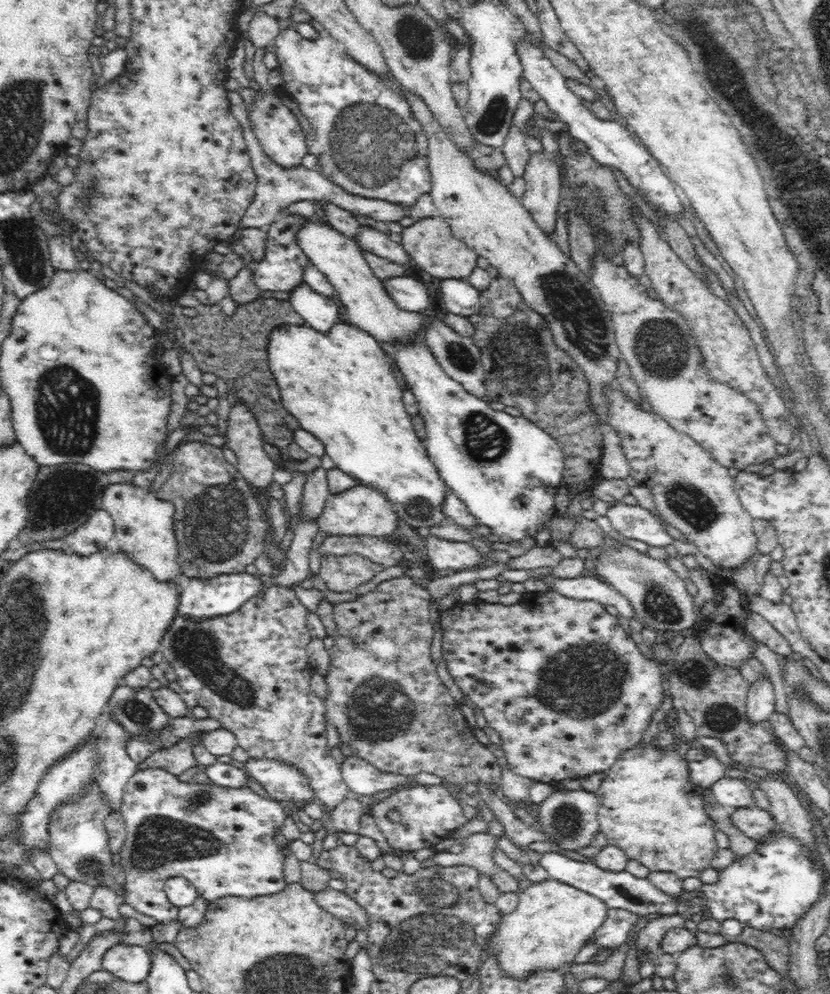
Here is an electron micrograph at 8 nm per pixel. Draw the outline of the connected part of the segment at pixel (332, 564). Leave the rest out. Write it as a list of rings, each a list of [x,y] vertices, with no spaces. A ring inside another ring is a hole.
[[[358,554],[322,555],[318,575],[334,592],[356,592],[360,584],[368,582],[384,569],[384,565]]]

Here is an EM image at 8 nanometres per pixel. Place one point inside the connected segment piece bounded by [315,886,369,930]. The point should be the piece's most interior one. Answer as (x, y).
(338, 903)

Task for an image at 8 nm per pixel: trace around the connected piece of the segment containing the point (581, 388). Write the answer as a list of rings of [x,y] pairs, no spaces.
[[[491,279],[490,286],[481,292],[481,308],[469,319],[475,326],[471,339],[480,351],[488,396],[518,408],[524,418],[530,418],[557,440],[565,456],[564,488],[570,499],[592,490],[602,479],[599,466],[604,435],[588,403],[590,384],[584,371],[557,346],[545,318],[524,303],[510,279]]]

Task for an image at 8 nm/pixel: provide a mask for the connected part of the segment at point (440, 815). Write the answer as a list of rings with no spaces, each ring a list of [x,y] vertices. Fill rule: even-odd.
[[[416,786],[394,792],[371,806],[370,814],[389,846],[406,852],[434,848],[438,842],[449,838],[454,828],[467,822],[458,798],[454,798],[444,786]],[[391,810],[400,813],[399,821],[389,819],[388,813]]]

